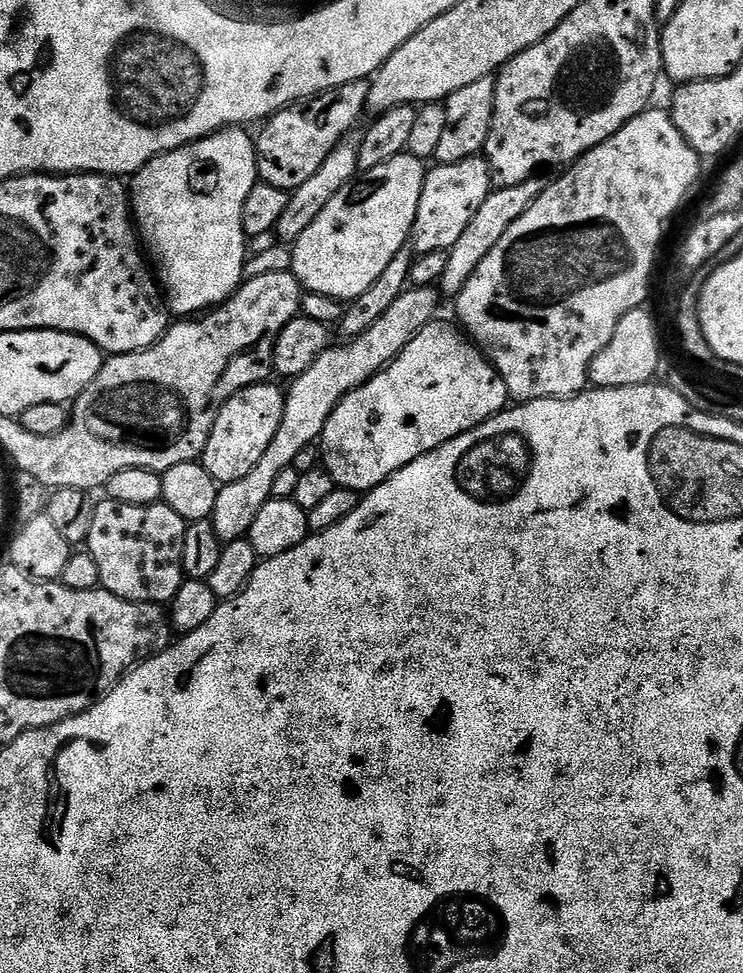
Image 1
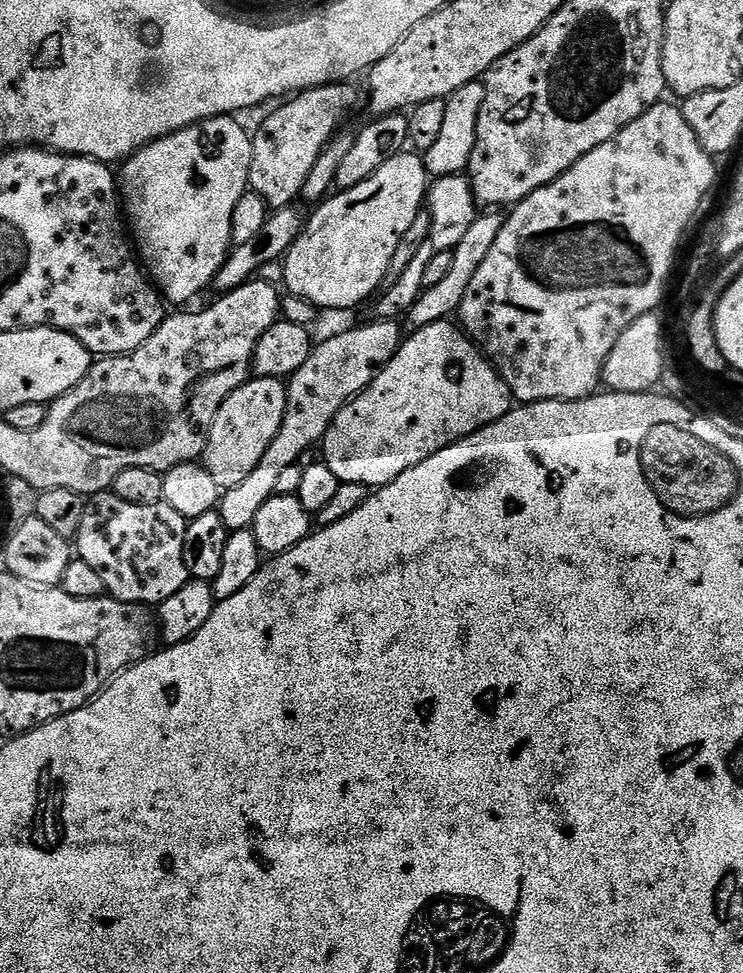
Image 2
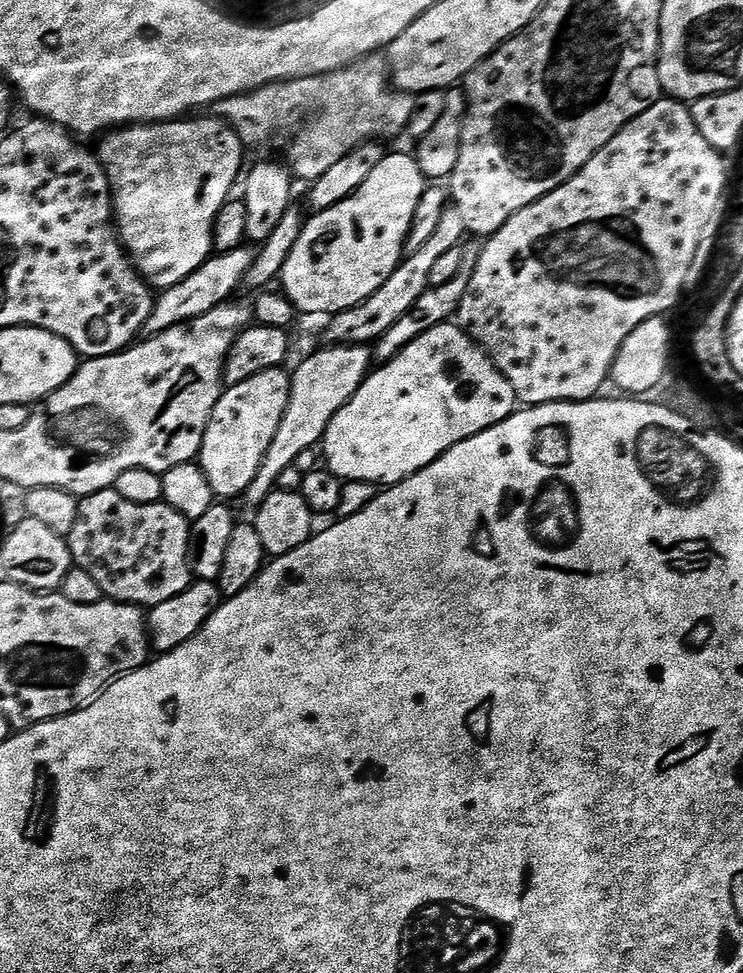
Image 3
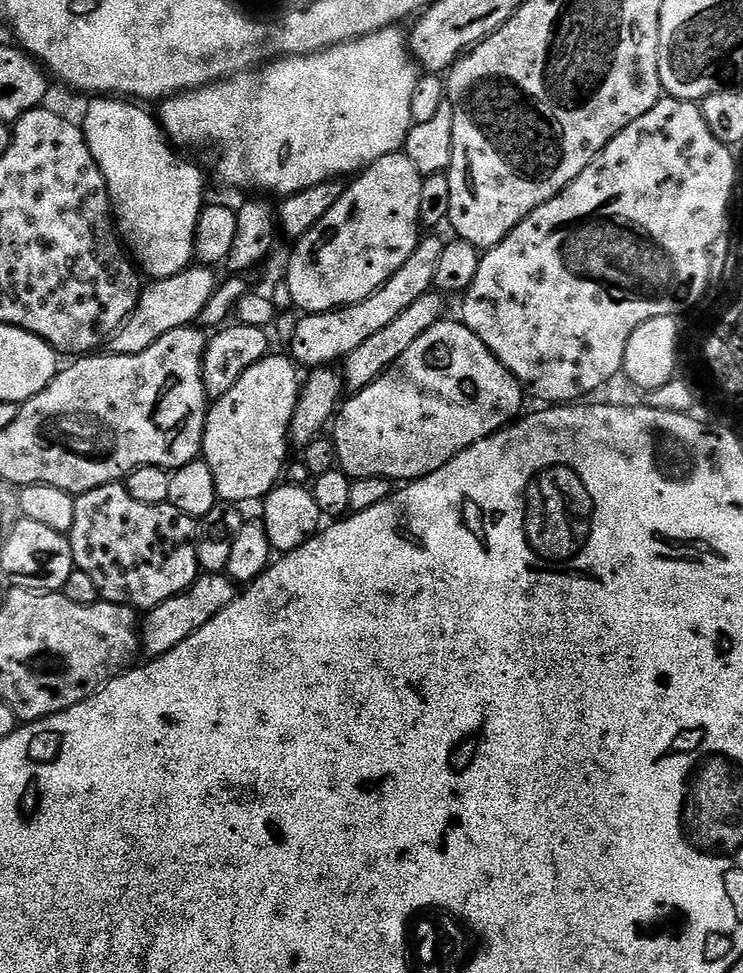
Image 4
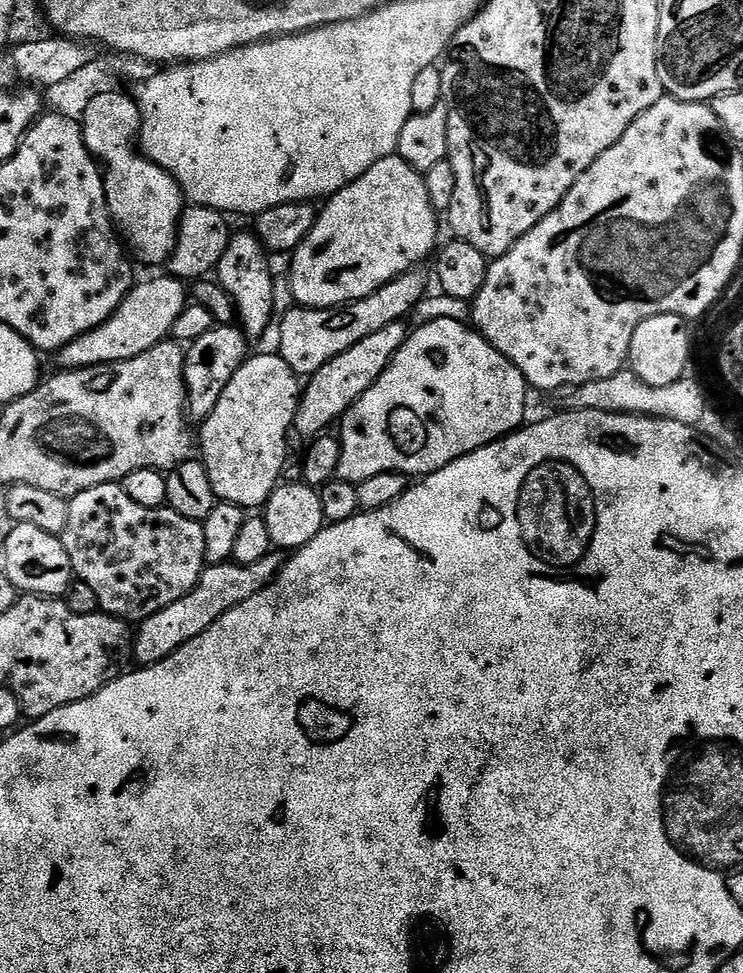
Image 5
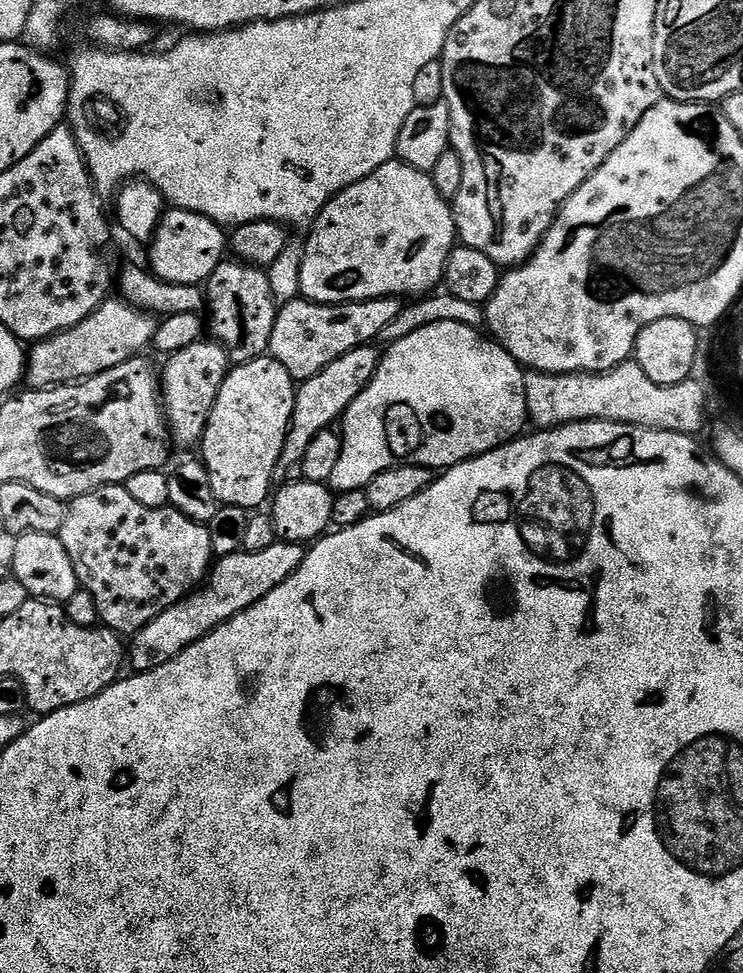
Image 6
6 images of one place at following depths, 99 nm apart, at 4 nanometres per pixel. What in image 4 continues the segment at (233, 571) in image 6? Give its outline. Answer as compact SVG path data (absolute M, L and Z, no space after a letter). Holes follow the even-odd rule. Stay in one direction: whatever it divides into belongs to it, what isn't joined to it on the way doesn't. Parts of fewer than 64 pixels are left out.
M206 572L197 576L188 591L162 602L143 617L140 634L143 655L155 658L174 650L174 646L186 642L190 634L202 630L202 626L206 626L214 614L226 610L237 594L237 585L225 573Z

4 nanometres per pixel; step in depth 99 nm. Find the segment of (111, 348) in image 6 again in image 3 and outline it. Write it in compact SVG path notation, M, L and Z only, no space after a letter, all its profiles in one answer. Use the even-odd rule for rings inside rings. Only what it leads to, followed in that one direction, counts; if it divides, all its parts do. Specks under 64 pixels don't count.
M241 246L229 252L213 254L209 256L205 264L198 266L198 270L194 270L194 274L190 274L190 278L178 282L178 286L163 289L155 297L150 318L146 318L143 335L145 337L157 336L174 326L185 324L214 310L220 304L229 303L235 297L232 295L236 290L241 289L250 266L256 260L257 253L255 247Z

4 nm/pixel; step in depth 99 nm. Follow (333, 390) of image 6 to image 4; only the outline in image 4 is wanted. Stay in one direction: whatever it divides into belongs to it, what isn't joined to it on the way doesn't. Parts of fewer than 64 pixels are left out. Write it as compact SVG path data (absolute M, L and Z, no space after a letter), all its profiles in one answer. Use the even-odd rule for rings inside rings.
M431 292L423 295L418 302L414 302L407 310L402 310L394 321L390 322L385 329L380 330L371 338L366 338L362 346L350 353L345 359L345 368L342 368L342 378L345 385L354 392L364 389L374 381L399 357L402 356L417 341L421 334L425 333L430 326L440 322L447 313L447 301L443 295Z

